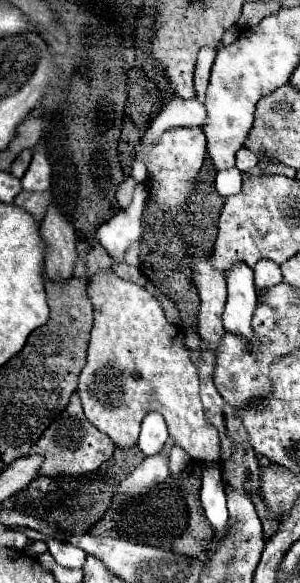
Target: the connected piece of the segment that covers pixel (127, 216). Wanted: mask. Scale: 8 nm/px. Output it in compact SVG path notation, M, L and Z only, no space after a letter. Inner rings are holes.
M137 185L133 191L133 201L127 209L121 209L111 221L105 221L95 239L107 249L107 253L117 261L123 263L125 249L143 235L143 209L147 201L145 185Z

